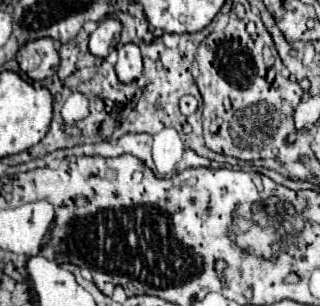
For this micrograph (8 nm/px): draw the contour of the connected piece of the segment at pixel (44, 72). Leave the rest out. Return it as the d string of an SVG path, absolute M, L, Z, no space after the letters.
M38 39L22 45L16 53L20 69L34 81L52 77L58 71L58 51L54 49L52 39Z

